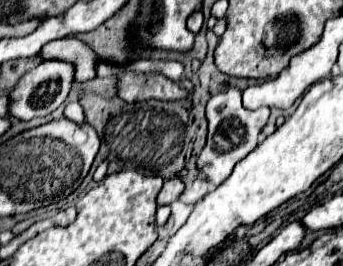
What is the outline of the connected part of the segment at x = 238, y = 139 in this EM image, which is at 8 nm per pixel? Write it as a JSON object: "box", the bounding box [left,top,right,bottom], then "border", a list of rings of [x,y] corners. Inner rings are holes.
{"box":[197,88,269,186],"border":[[[227,88],[209,98],[205,114],[209,120],[209,134],[207,134],[205,148],[197,158],[197,170],[199,176],[205,178],[209,184],[219,186],[225,178],[229,178],[233,166],[257,146],[257,138],[267,122],[269,108],[259,108],[255,112],[245,110],[242,105],[242,91],[237,88]]]}

